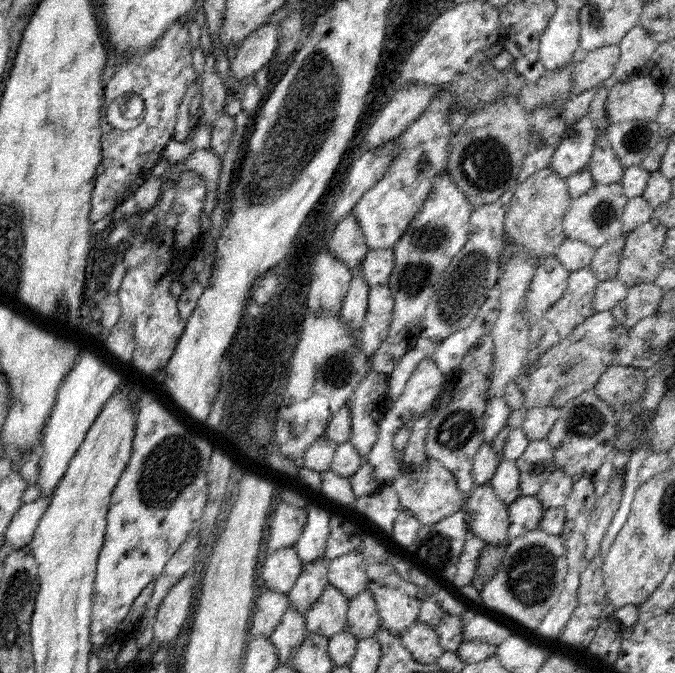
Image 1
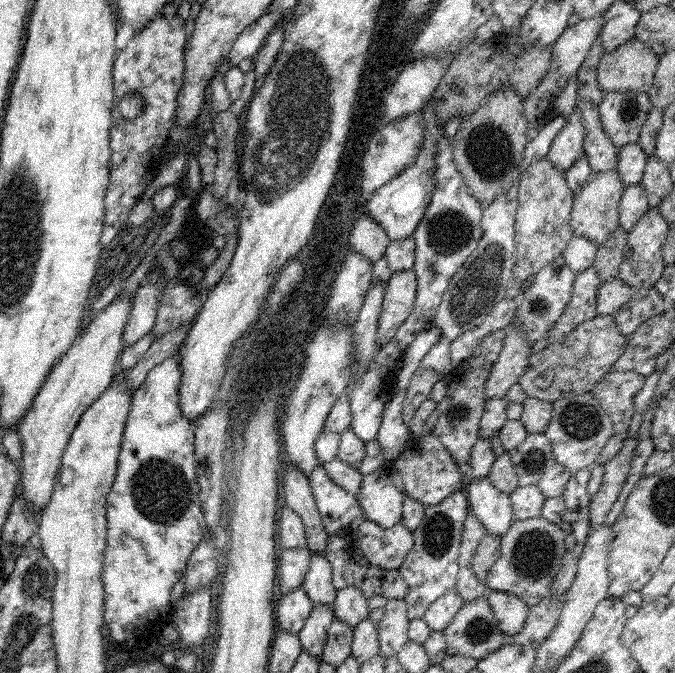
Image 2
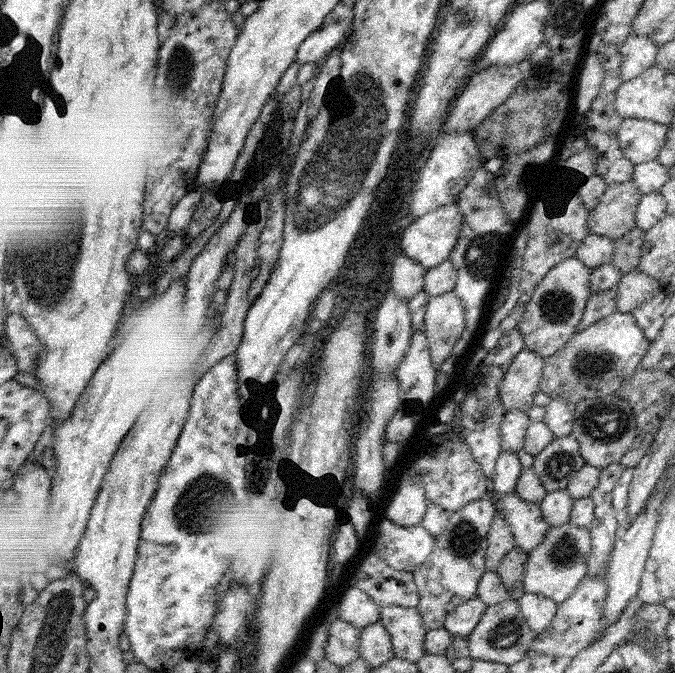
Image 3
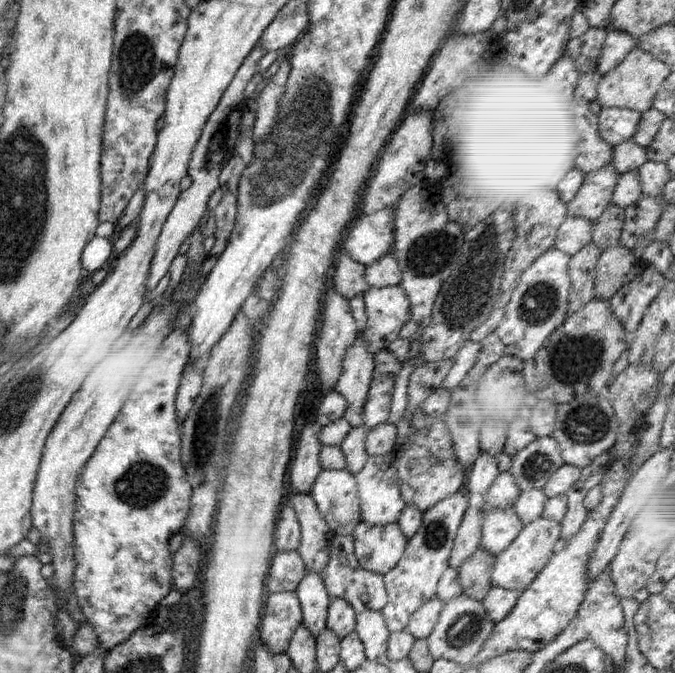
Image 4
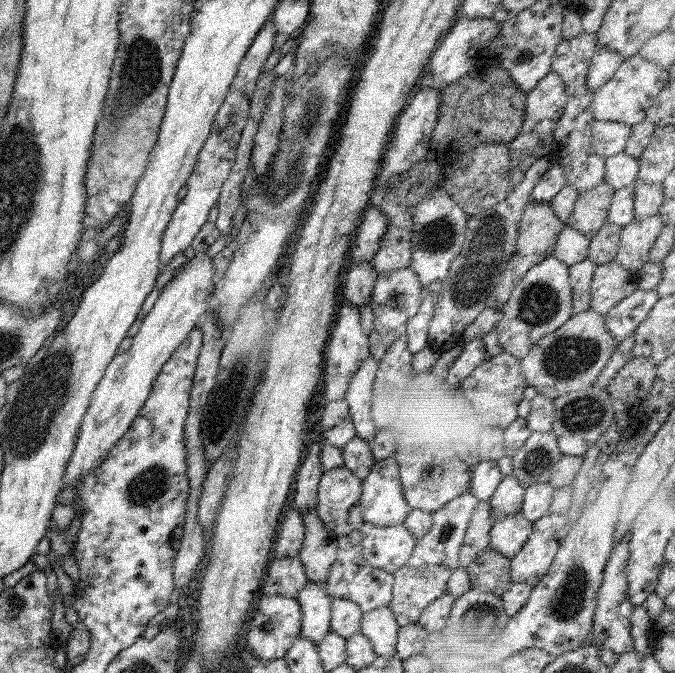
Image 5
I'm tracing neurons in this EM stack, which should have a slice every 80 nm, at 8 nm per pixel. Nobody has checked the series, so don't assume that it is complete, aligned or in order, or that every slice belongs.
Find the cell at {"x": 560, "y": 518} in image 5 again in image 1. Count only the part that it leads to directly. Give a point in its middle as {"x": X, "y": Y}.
{"x": 533, "y": 573}

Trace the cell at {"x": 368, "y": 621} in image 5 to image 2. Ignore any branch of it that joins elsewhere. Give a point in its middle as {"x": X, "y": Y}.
{"x": 393, "y": 625}

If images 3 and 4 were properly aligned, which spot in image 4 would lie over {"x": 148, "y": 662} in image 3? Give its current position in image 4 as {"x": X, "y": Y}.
{"x": 101, "y": 632}

